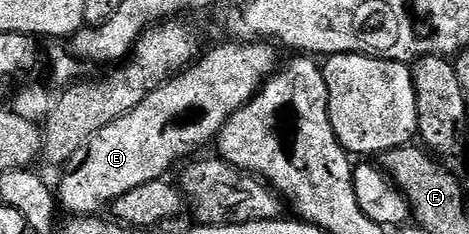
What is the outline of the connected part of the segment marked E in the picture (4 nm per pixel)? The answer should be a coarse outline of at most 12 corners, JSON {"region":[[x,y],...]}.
{"region":[[227,40],[67,161],[58,205],[98,215],[212,141],[280,62]]}

